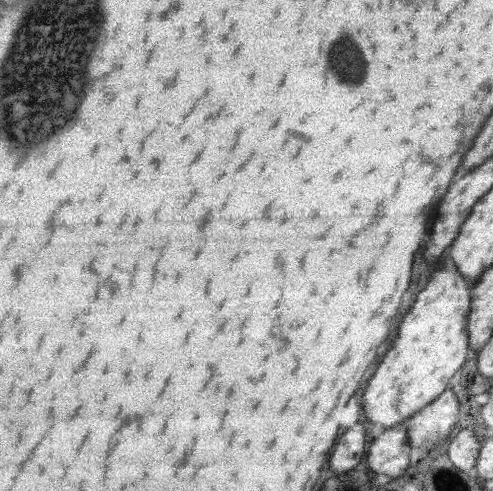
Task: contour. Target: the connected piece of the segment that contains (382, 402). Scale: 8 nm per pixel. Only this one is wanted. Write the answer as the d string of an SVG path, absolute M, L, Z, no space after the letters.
M441 268L431 274L425 288L417 293L417 298L403 316L403 322L399 324L399 332L397 332L397 338L393 340L393 346L385 352L381 364L378 364L364 388L365 392L361 394L361 410L367 422L379 424L383 430L387 430L429 405L429 402L432 402L449 386L447 380L460 370L467 354L466 318L471 299L469 292L470 285L457 273L457 268L452 270Z

